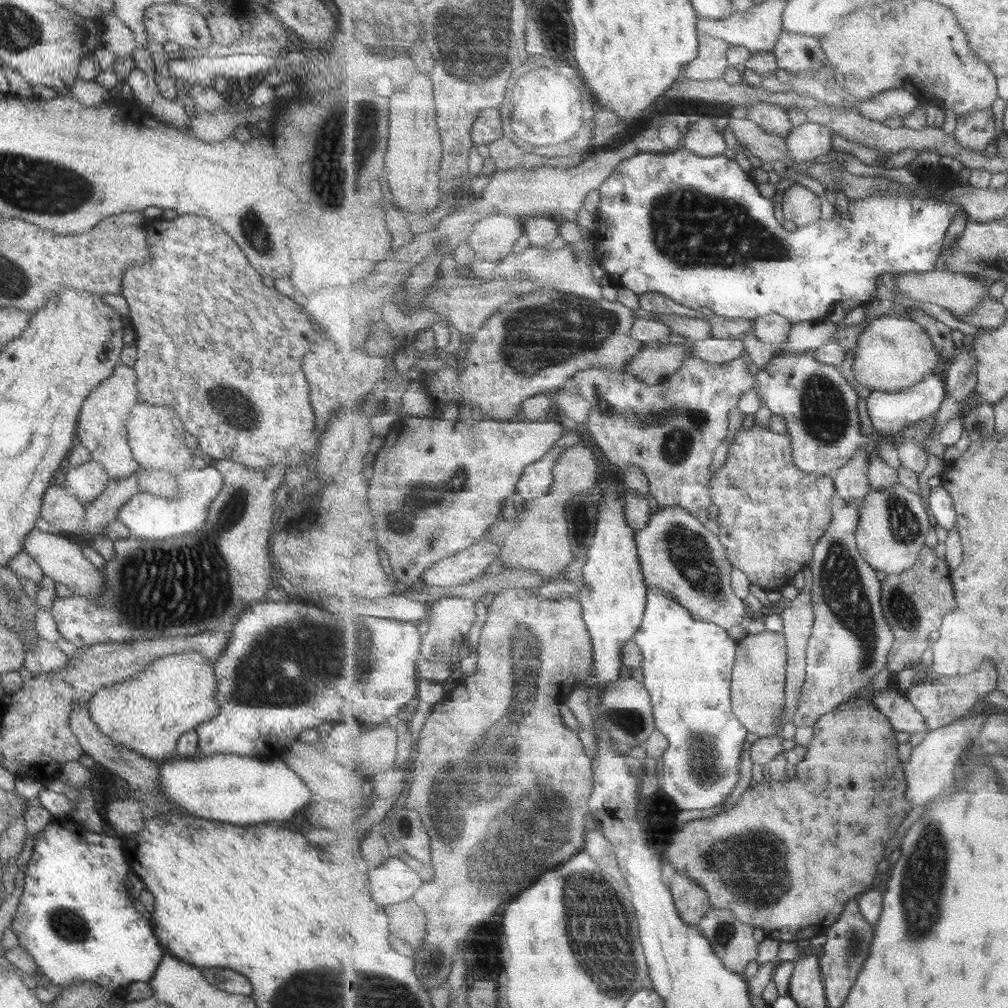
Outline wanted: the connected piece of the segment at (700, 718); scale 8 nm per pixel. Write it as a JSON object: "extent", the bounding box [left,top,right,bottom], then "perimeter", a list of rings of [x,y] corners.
{"extent":[634,587,748,810],"perimeter":[[[649,587],[646,616],[634,642],[641,647],[645,660],[642,662],[643,683],[652,698],[656,728],[670,742],[664,754],[663,784],[671,801],[679,810],[705,810],[725,802],[725,798],[737,788],[741,750],[748,748],[747,727],[738,719],[732,709],[732,674],[736,663],[737,644],[722,627],[691,616],[676,600],[667,598],[661,590]]]}

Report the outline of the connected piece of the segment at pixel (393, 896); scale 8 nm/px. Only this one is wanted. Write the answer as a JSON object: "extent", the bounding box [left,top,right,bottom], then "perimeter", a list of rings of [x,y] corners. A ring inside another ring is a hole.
{"extent":[371,858,423,906],"perimeter":[[[391,858],[379,868],[373,868],[371,874],[371,894],[375,902],[381,906],[399,904],[405,900],[411,900],[413,894],[421,888],[423,880],[421,876],[409,868],[403,860]]]}

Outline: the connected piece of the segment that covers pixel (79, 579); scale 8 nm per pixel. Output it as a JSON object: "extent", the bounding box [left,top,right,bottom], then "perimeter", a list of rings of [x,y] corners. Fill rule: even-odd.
{"extent":[21,528,103,603],"perimeter":[[[33,528],[25,536],[21,552],[29,555],[39,565],[42,575],[53,580],[54,583],[59,583],[61,586],[73,590],[73,595],[87,597],[90,601],[96,603],[103,585],[101,574],[83,557],[81,548],[75,545],[73,541]]]}

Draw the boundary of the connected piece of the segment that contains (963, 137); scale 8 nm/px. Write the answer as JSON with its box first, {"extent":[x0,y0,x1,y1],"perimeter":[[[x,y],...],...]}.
{"extent":[953,108,1003,152],"perimeter":[[[990,108],[957,116],[953,135],[961,146],[981,152],[999,140],[1003,132],[1003,127],[997,128],[997,116]]]}

